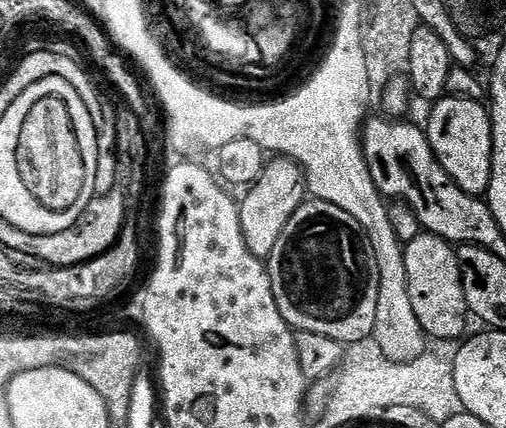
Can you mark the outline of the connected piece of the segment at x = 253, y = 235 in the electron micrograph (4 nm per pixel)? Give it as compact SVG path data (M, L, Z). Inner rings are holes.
M274 157L266 161L262 173L244 193L245 199L239 202L243 240L256 258L267 260L271 252L275 252L275 244L279 236L283 236L287 220L291 220L291 216L295 216L295 212L307 200L305 171L291 158Z

